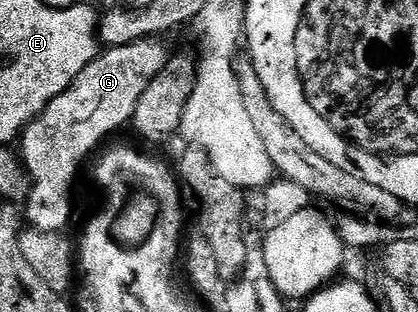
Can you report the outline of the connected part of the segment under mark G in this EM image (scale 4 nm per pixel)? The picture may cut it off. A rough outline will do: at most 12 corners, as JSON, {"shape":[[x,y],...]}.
{"shape":[[105,48],[19,138],[28,221],[60,233],[72,184],[170,56]]}

